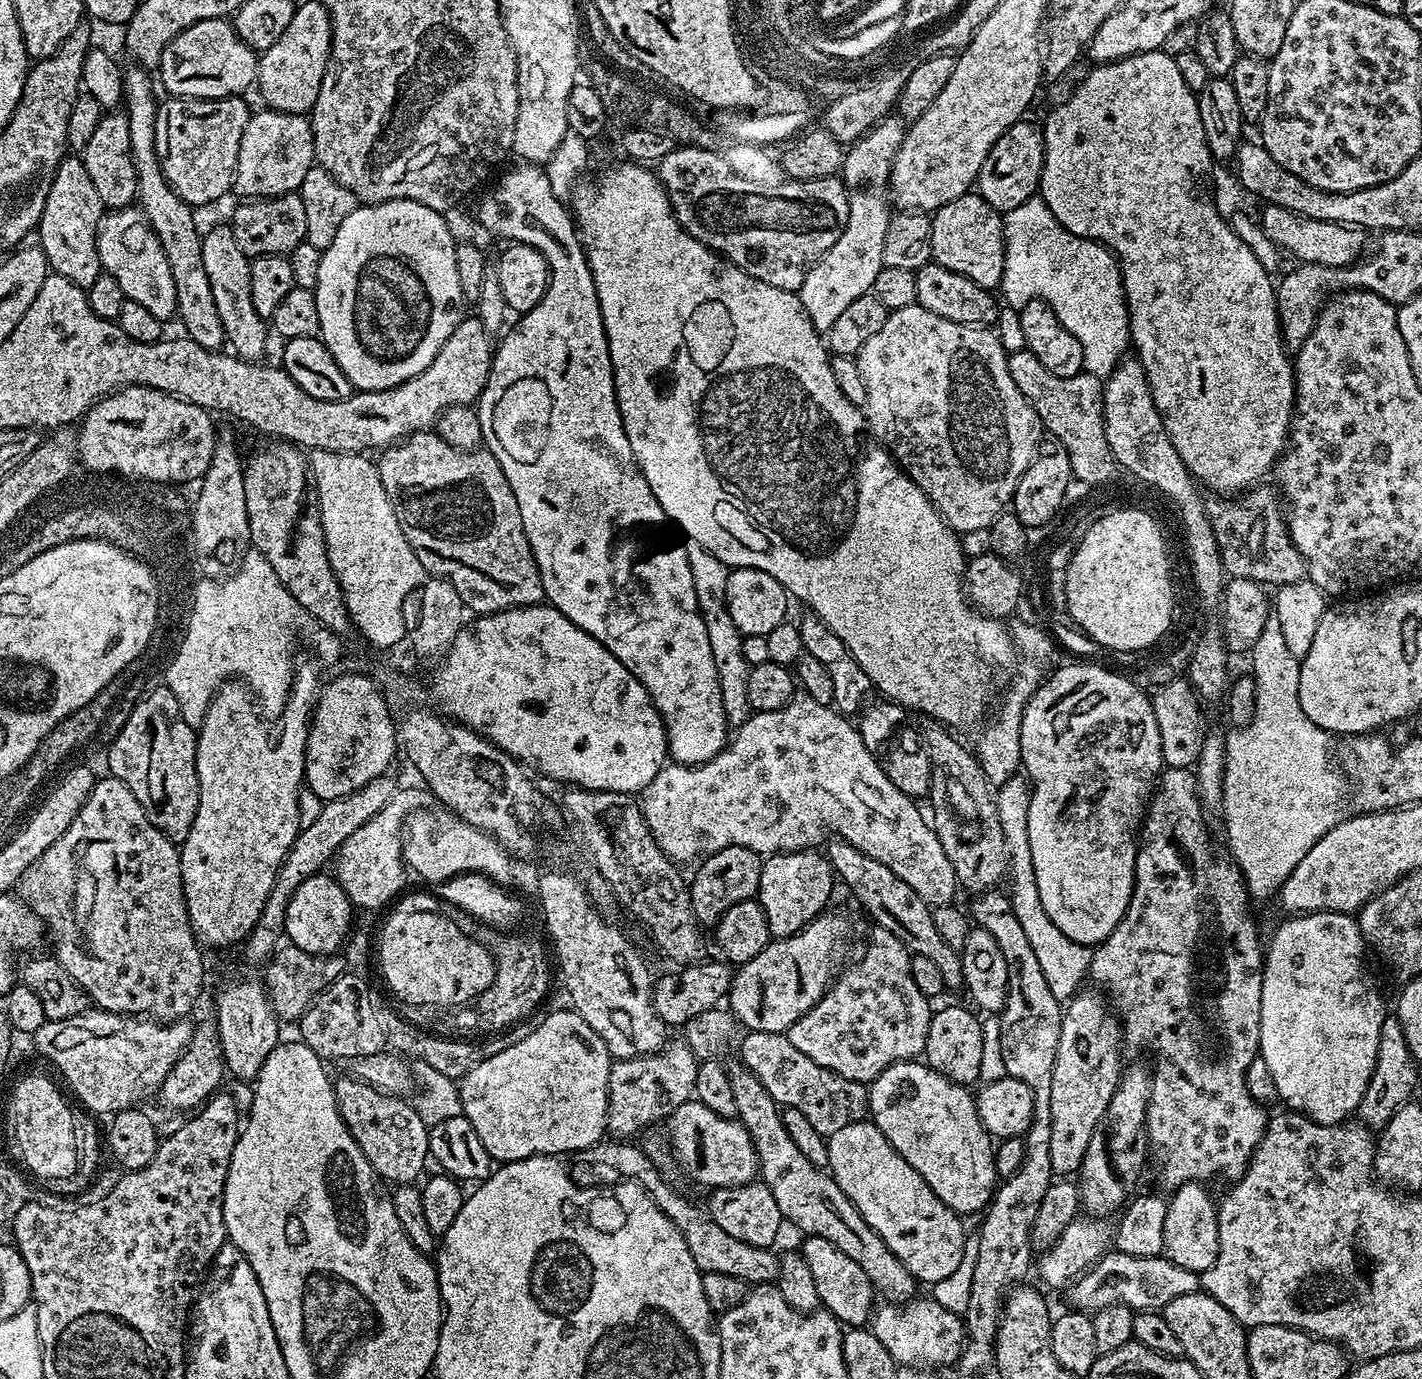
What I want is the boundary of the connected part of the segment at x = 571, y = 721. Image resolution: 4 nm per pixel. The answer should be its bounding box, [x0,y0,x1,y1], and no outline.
[436,602,668,794]

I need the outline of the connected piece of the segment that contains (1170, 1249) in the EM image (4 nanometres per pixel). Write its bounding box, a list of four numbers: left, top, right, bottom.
[1162,1182,1218,1274]

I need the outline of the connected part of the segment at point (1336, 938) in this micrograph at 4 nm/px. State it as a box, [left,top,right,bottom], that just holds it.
[1258,912,1386,1124]

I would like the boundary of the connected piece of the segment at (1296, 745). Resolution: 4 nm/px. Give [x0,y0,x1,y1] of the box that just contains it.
[1222,614,1350,901]

